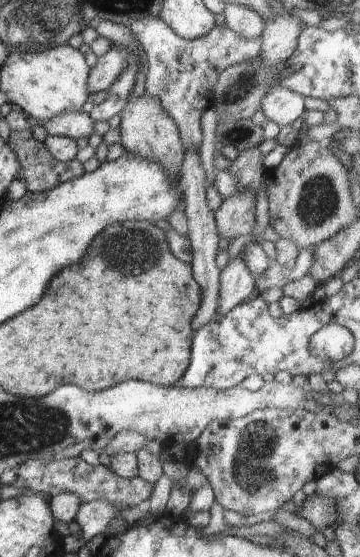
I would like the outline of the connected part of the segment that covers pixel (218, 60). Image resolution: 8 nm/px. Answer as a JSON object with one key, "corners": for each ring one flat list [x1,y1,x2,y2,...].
{"corners":[[151,16,131,21,128,27,147,53,149,68,145,73,145,95,157,97,161,101,161,107,175,121,179,127,184,153,200,153,203,139,201,115,214,101,213,89,219,75,231,65,255,59,260,54,261,37,245,39,227,26,215,26,207,35,188,40,179,37,161,18]]}

